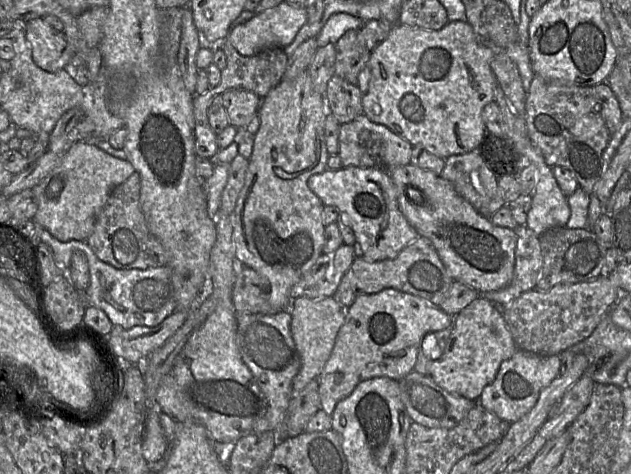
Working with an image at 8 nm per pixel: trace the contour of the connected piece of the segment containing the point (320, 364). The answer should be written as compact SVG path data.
M334 296L321 299L300 297L292 303L291 333L301 356L301 368L293 379L294 393L302 391L306 385L323 372L334 349L338 333L345 322L346 311Z

